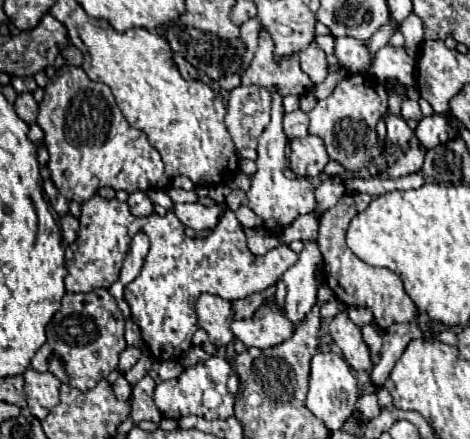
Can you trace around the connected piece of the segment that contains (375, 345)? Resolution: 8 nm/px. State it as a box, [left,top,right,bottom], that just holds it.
[362,324,382,364]

